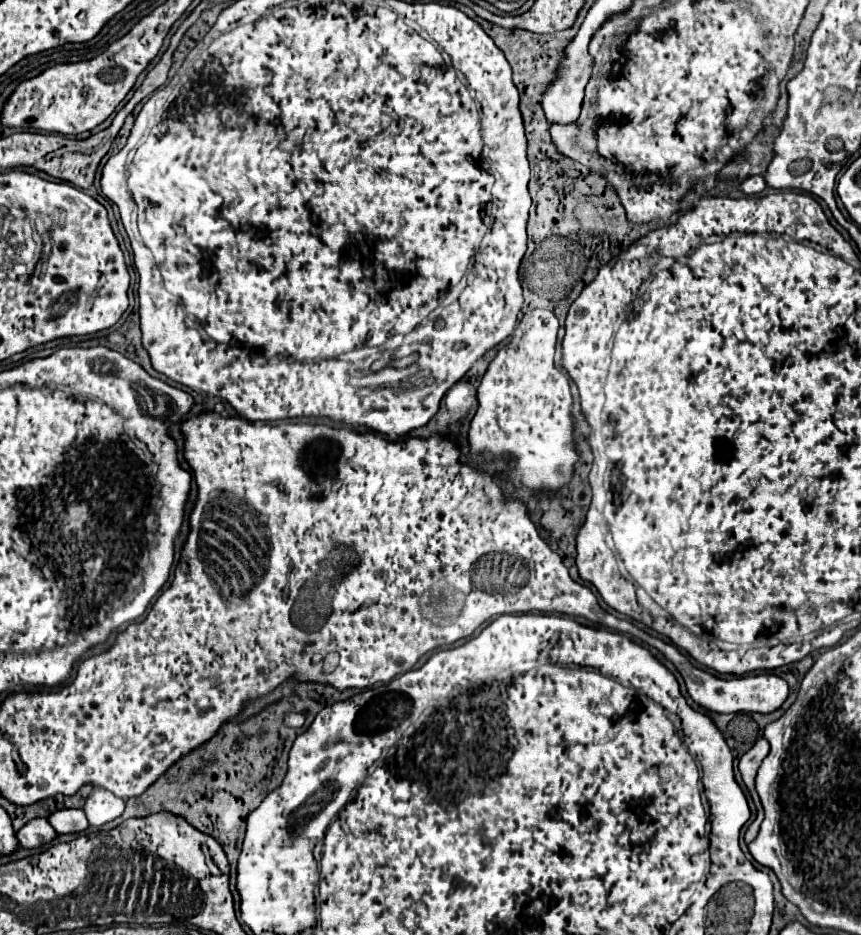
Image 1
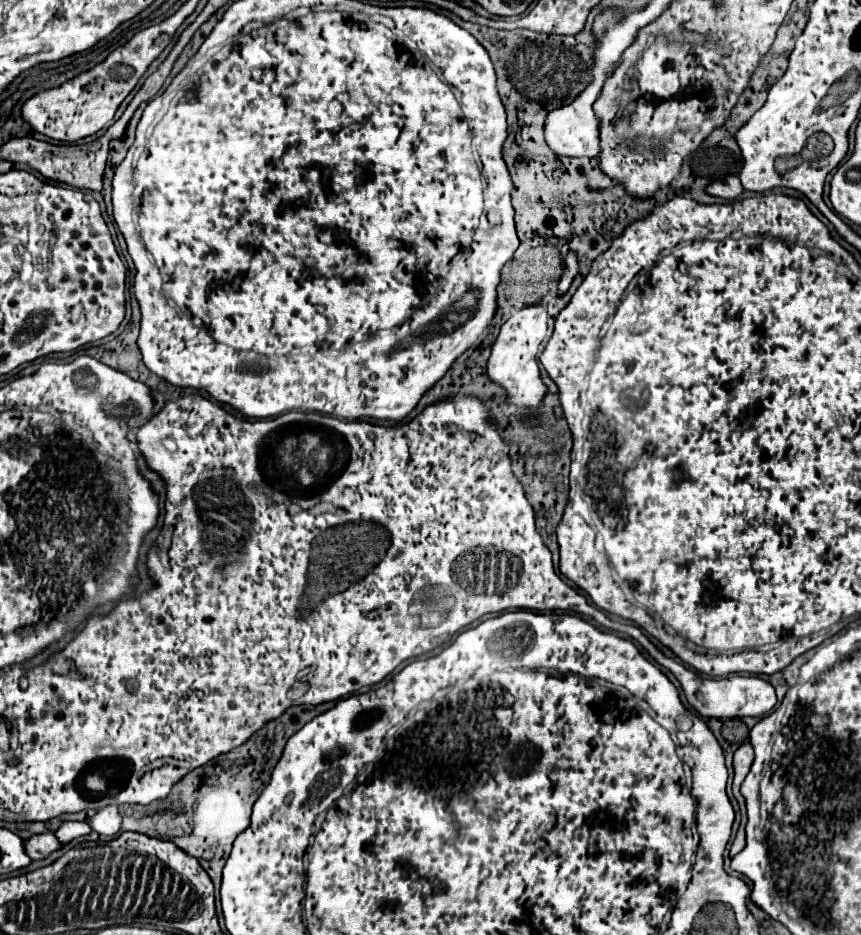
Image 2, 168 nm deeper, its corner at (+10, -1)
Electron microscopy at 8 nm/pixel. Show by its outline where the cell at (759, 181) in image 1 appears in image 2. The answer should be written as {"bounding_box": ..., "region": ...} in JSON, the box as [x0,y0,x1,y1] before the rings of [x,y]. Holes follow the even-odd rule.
{"bounding_box":[706,175,742,199],"region":[[[730,175],[728,179],[720,179],[720,181],[714,181],[706,187],[706,193],[708,195],[714,195],[714,197],[722,197],[722,199],[736,199],[742,195],[742,183],[736,175]]]}

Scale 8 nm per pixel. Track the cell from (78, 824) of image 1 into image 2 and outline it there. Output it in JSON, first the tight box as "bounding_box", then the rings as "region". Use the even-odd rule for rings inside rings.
{"bounding_box":[56,821,92,845],"region":[[[68,821],[68,823],[62,823],[62,827],[56,831],[56,837],[58,837],[58,841],[60,841],[62,845],[66,845],[66,843],[78,839],[78,837],[88,835],[88,833],[92,833],[92,829],[90,829],[88,823]]]}

